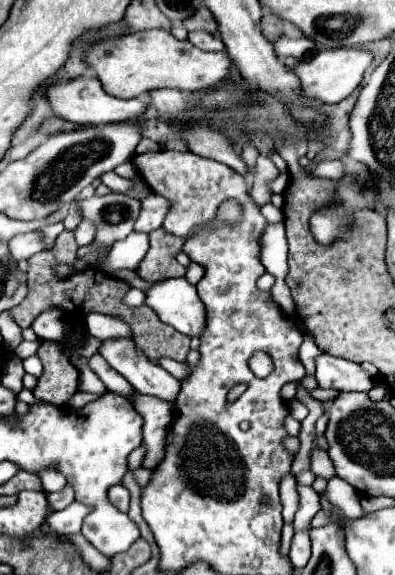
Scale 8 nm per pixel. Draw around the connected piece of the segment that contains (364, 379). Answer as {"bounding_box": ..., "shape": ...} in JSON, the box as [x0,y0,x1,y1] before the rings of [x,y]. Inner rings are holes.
{"bounding_box":[315,353,373,392],"shape":[[[321,353],[315,359],[315,379],[321,389],[341,389],[341,391],[368,392],[373,387],[373,379],[353,361]]]}

